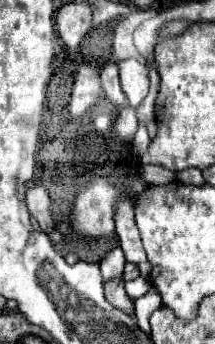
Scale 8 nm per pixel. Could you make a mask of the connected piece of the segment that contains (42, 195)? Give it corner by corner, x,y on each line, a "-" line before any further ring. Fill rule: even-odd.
35,185
35,187
27,189
27,207
29,207
29,213
37,219
37,223
41,225
41,229
45,233
55,229
55,221
51,217
49,205
51,205
51,197
49,197
49,193
41,185

